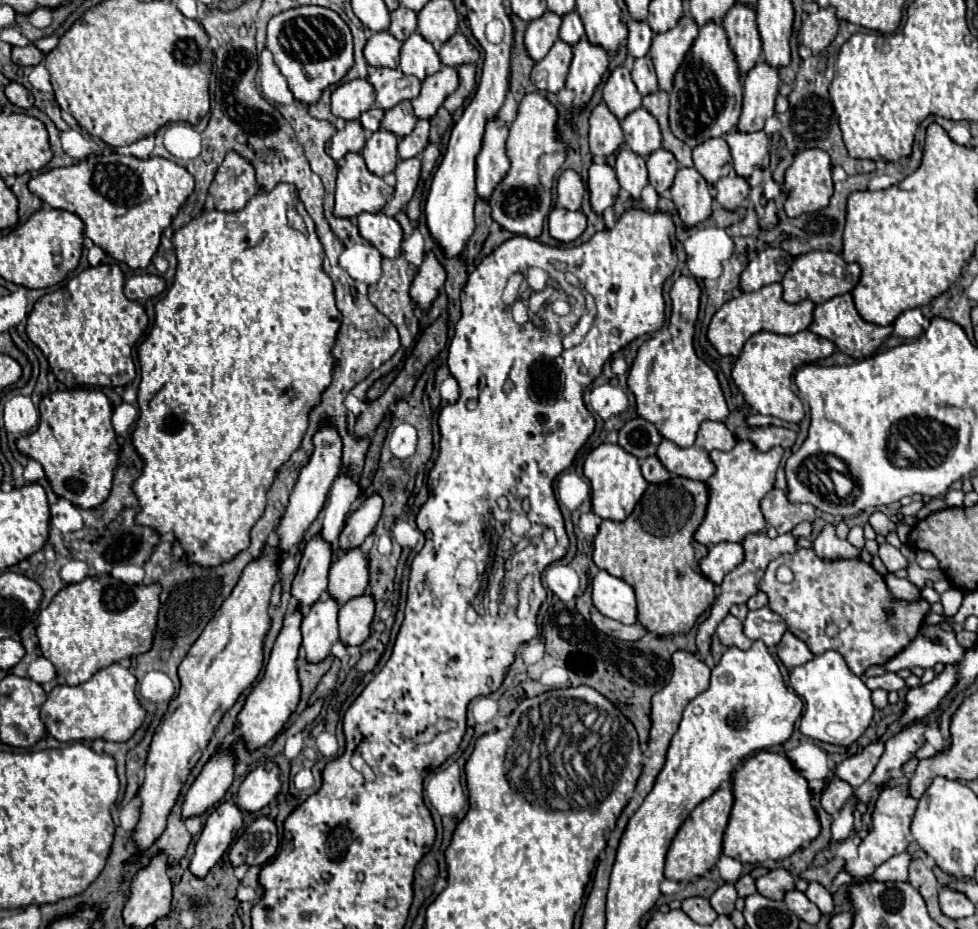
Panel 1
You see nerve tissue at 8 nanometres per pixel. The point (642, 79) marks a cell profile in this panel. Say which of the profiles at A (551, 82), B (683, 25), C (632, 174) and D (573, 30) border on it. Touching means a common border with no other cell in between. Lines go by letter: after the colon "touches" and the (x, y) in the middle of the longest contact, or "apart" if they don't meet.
A: apart
B: touches (654, 69)
C: apart
D: apart

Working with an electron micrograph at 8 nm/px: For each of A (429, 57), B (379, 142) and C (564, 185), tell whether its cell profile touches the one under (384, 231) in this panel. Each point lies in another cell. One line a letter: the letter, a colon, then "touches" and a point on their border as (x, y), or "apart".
A: apart
B: apart
C: apart

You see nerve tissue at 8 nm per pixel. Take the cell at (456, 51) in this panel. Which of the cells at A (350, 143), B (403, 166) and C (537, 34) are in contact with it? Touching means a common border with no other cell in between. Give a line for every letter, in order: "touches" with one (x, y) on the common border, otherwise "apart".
A: apart
B: apart
C: apart

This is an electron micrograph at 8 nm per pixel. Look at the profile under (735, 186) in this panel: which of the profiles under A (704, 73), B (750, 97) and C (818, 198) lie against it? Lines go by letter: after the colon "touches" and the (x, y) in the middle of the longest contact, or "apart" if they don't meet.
A: apart
B: apart
C: apart

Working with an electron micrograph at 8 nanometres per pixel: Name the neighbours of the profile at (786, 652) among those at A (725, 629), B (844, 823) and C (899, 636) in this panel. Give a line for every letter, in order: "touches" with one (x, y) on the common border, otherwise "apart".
A: apart
B: apart
C: touches (801, 640)

